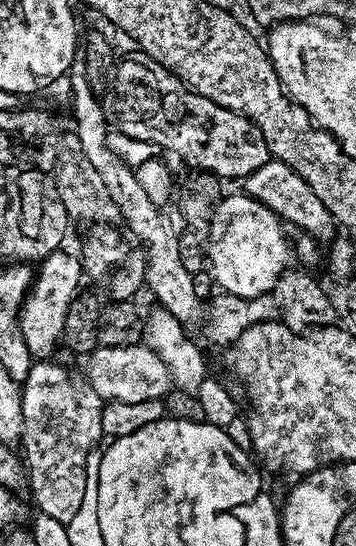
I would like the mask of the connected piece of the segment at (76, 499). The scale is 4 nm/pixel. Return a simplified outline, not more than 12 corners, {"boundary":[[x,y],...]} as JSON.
{"boundary":[[60,363],[23,380],[19,446],[39,514],[90,485],[102,400]]}

